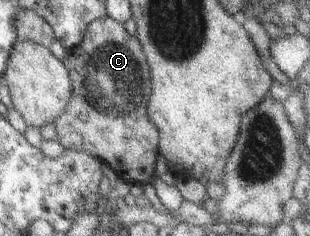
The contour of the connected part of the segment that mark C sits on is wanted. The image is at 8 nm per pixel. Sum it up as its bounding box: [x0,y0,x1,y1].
[53,17,158,189]

